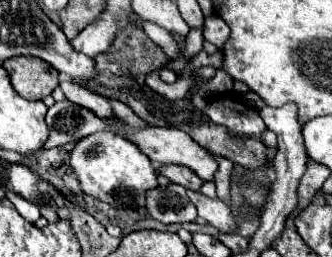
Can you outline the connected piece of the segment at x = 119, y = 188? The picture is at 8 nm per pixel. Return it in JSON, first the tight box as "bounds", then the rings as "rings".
{"bounds":[70,129,158,207],"rings":[[[106,129],[82,137],[70,151],[70,165],[76,179],[80,181],[82,193],[96,197],[112,207],[144,207],[146,191],[158,187],[158,173],[152,161],[132,141]]]}

